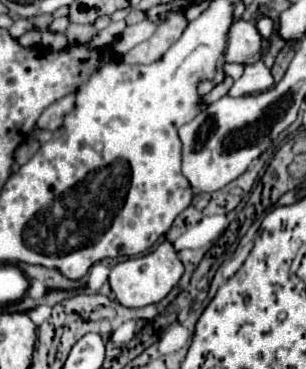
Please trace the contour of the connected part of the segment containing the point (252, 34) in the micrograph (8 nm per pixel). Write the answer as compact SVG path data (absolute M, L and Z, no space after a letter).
M237 19L227 33L227 49L223 59L229 63L253 63L261 55L261 37L255 23Z

